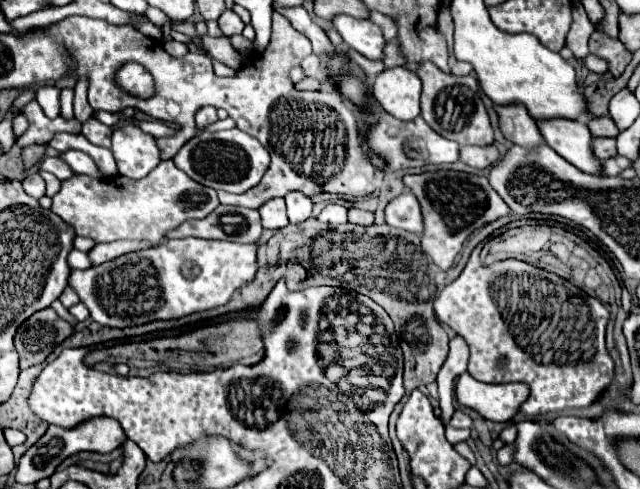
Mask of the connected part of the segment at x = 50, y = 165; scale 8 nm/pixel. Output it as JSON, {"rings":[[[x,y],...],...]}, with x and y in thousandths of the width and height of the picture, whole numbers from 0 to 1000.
{"rings":[[[70,323],[70,327],[64,331],[61,348],[73,348],[73,352],[86,356],[92,368],[105,368],[105,364],[114,360],[111,344],[108,344],[98,327],[92,327],[92,323]]]}

